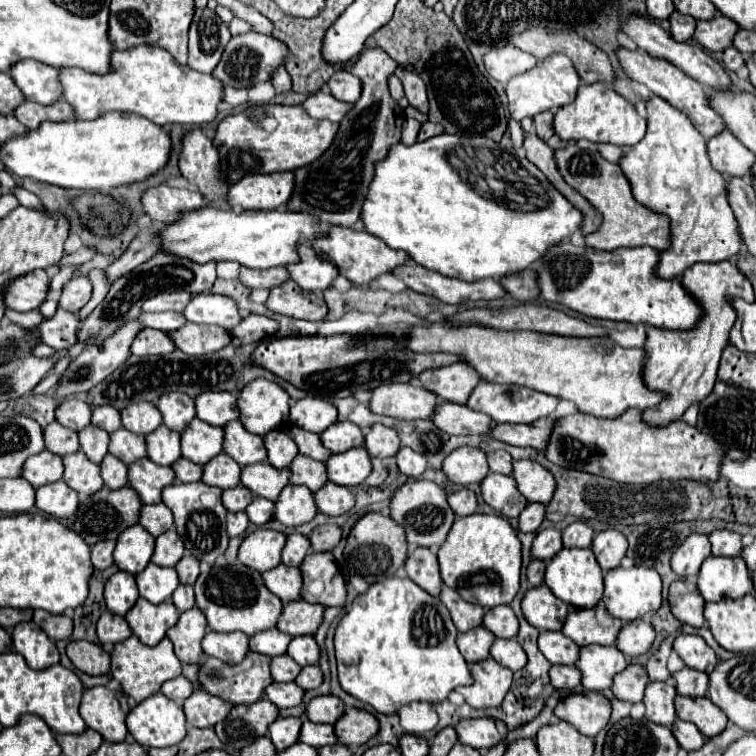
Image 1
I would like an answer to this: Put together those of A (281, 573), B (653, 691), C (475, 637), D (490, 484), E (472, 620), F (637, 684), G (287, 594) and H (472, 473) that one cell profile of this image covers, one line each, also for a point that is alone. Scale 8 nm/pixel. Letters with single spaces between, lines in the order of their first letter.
A G
B
C
D
E
F
H

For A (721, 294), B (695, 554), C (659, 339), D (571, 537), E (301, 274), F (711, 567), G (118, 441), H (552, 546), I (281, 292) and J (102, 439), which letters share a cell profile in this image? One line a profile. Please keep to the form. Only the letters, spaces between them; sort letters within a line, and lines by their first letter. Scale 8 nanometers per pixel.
A C
B
D
E
F
G
H
I
J

